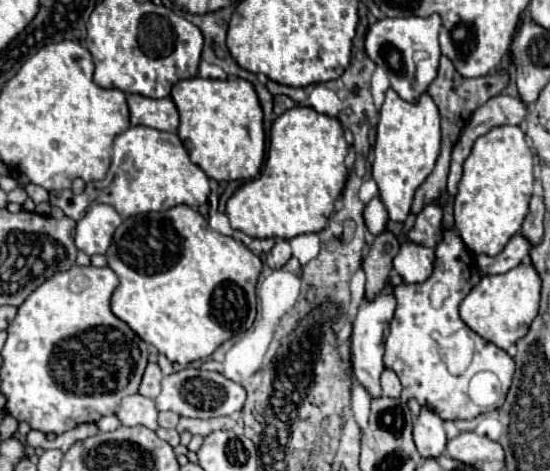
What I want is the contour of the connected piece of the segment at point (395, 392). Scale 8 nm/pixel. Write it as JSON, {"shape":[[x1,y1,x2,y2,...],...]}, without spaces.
{"shape":[[385,369,383,375,381,375,381,387,383,387,383,395,385,397,399,397,401,395,401,381,389,369]]}

